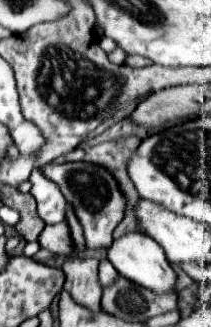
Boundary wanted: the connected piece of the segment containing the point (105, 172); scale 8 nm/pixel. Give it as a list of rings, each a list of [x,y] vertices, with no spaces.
[[[77,161],[77,163],[49,163],[41,169],[41,173],[51,179],[63,193],[63,197],[67,199],[67,203],[73,207],[83,233],[85,233],[85,243],[89,249],[101,249],[101,247],[109,247],[113,243],[113,229],[123,221],[125,215],[125,195],[119,189],[117,179],[111,175],[109,169],[105,169],[103,165],[95,165],[95,163],[85,163],[85,161]]]

